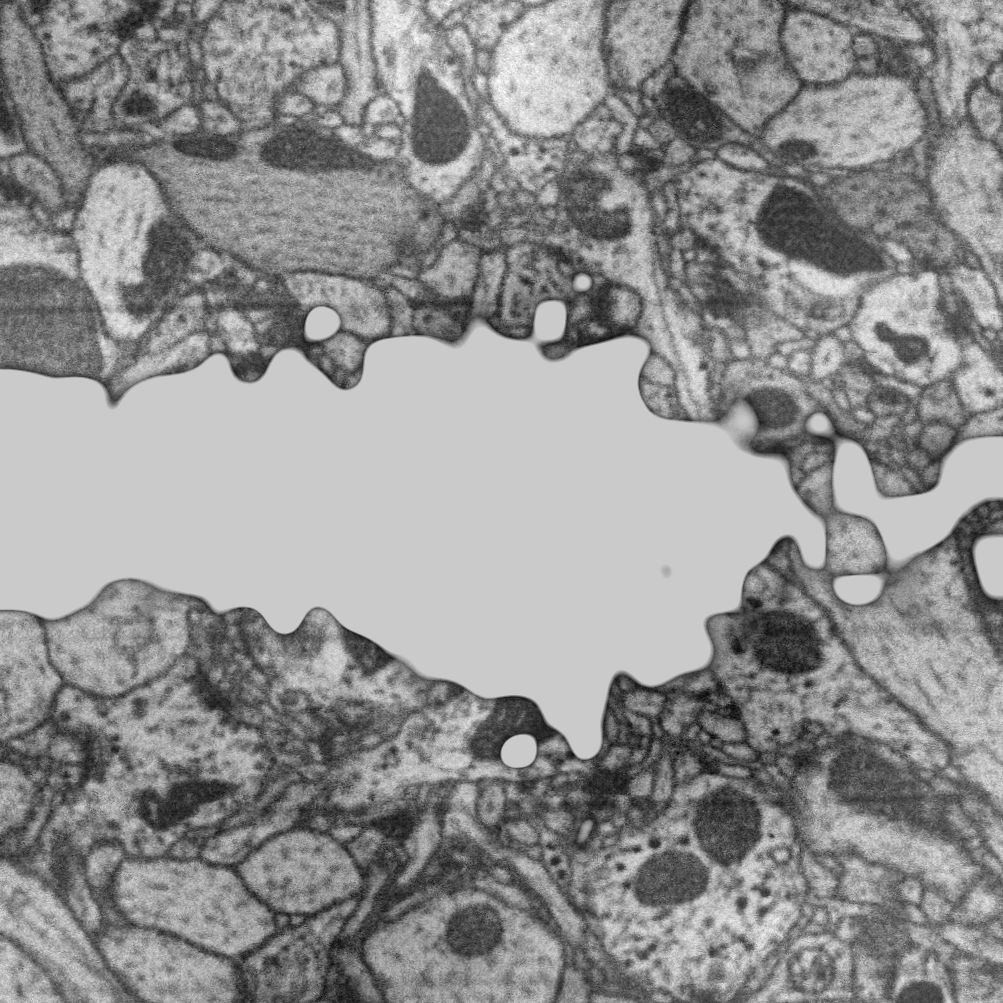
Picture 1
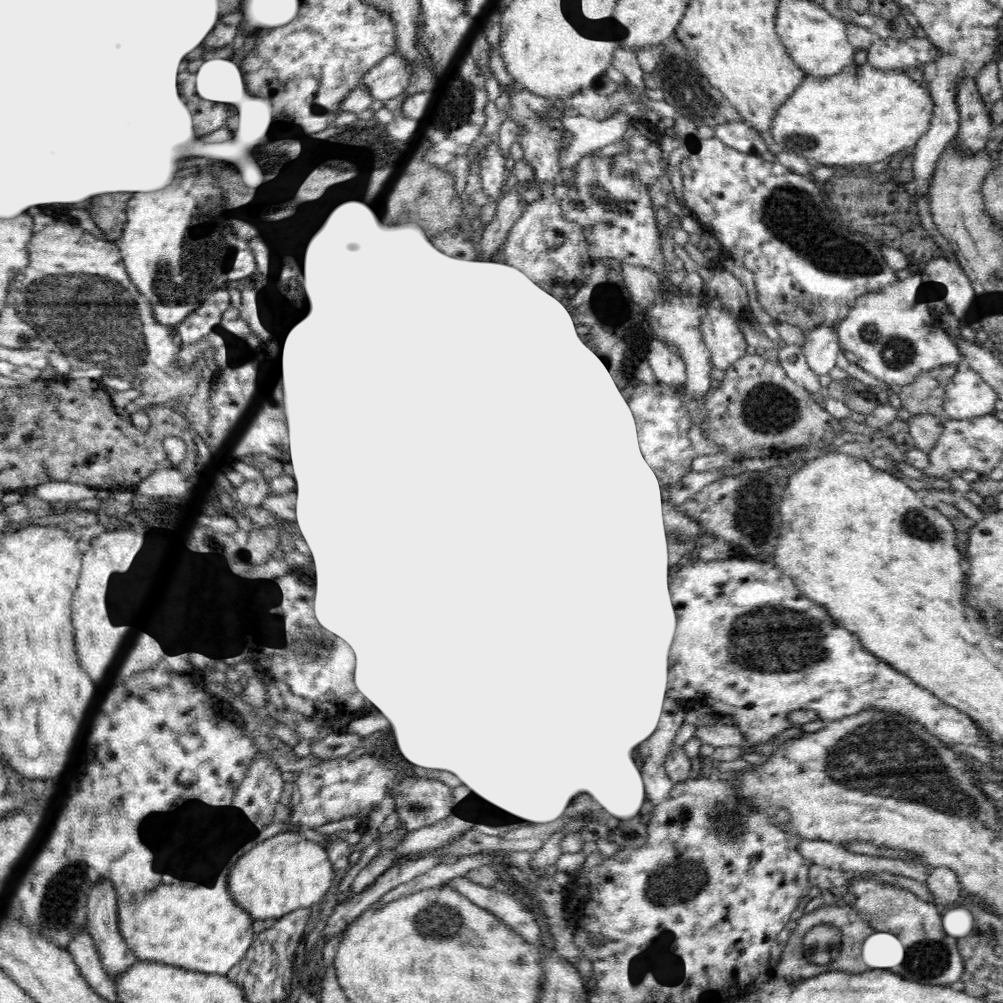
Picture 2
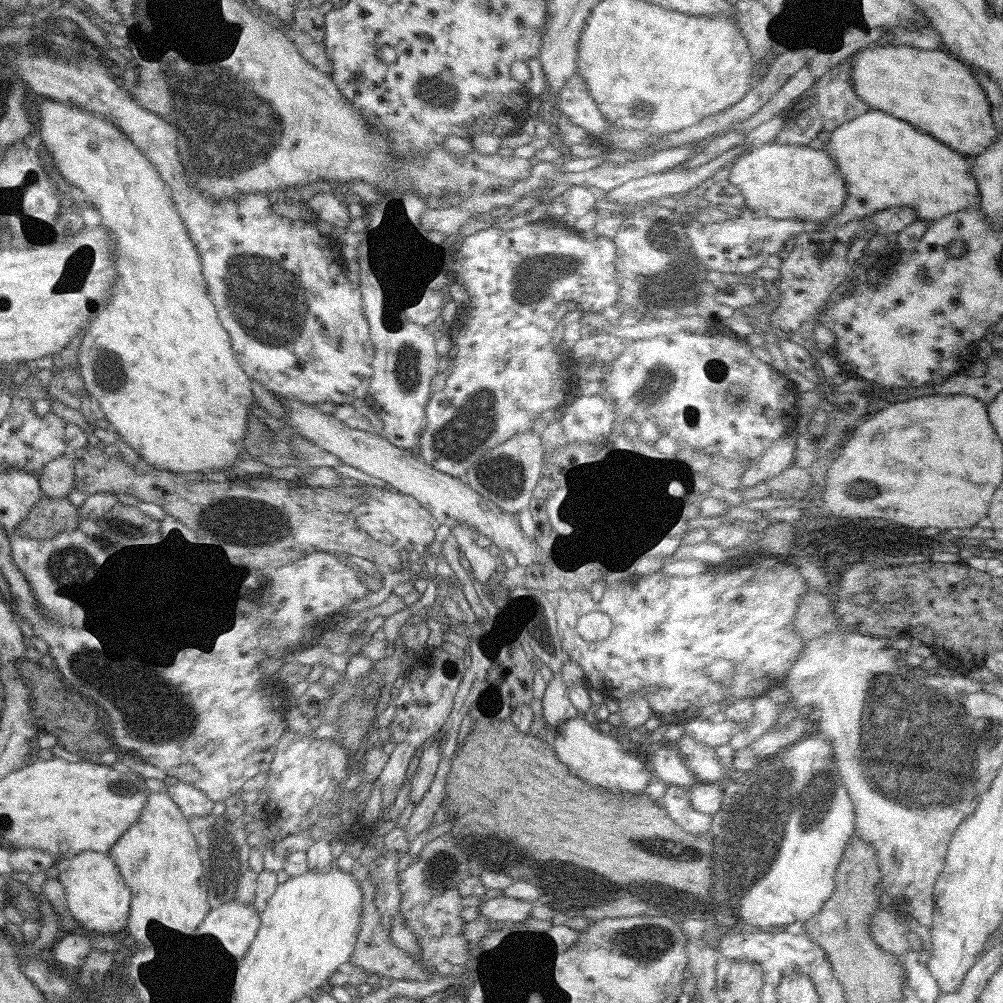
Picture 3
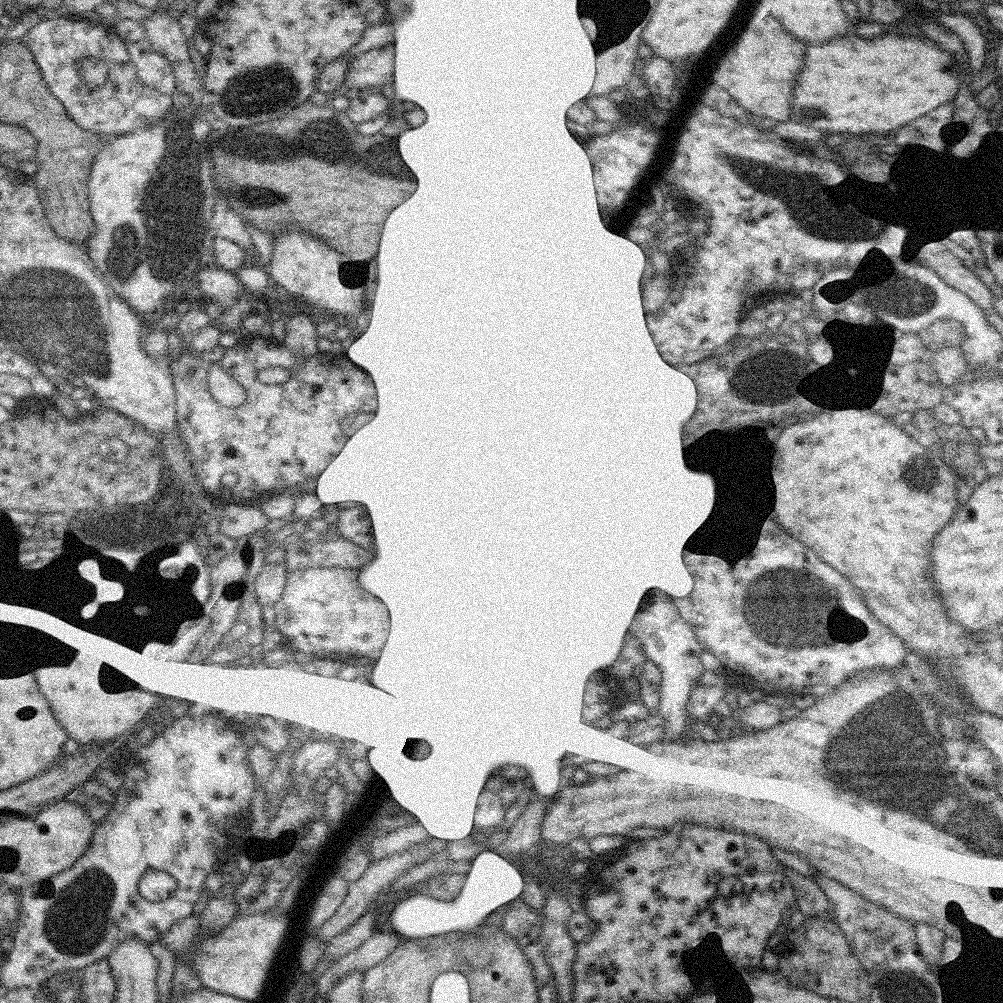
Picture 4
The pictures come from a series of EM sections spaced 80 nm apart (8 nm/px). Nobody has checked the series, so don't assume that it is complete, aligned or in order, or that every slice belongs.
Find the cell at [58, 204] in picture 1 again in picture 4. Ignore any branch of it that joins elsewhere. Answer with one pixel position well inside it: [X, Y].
[17, 143]

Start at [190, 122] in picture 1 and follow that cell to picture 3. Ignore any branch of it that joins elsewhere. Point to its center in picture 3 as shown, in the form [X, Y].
[783, 953]

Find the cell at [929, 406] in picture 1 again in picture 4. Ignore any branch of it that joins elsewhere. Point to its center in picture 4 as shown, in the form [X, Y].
[948, 332]

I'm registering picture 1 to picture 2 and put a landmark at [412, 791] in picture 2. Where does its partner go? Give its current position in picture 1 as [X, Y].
[432, 790]

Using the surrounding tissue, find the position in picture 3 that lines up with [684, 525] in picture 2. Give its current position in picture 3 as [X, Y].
[336, 441]

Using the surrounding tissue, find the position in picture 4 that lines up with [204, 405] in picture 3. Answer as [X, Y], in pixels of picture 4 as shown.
[825, 485]

